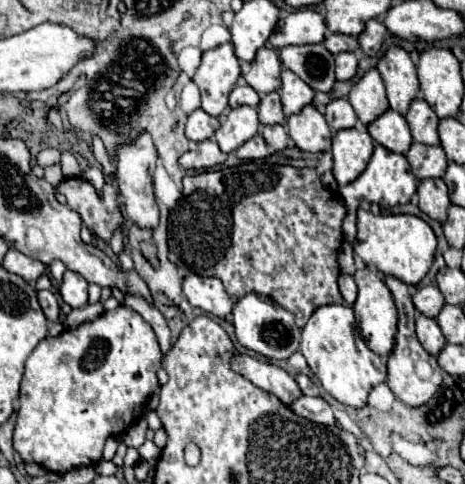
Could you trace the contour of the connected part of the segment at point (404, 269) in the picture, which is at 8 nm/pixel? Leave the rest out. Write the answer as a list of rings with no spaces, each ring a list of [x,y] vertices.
[[[356,211],[358,237],[354,253],[370,267],[384,275],[392,275],[406,285],[418,285],[434,261],[436,235],[426,221],[414,215],[372,215],[370,211]]]

